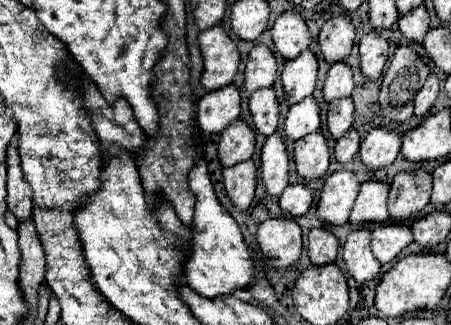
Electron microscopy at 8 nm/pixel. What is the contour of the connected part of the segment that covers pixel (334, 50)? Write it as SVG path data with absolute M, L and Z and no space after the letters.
M346 16L330 18L318 34L320 52L328 64L344 62L352 50L352 42L354 42L354 24Z

